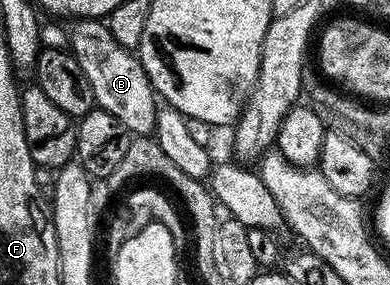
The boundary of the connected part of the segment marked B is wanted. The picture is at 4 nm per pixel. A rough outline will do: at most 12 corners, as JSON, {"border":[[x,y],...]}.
{"border":[[75,18],[69,50],[96,105],[136,137],[161,104],[138,55],[102,19]]}

